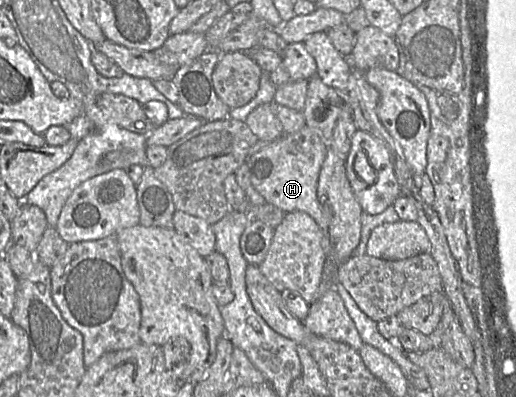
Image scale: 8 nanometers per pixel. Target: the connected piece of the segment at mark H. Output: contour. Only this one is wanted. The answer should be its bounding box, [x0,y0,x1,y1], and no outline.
[245,125,333,231]

